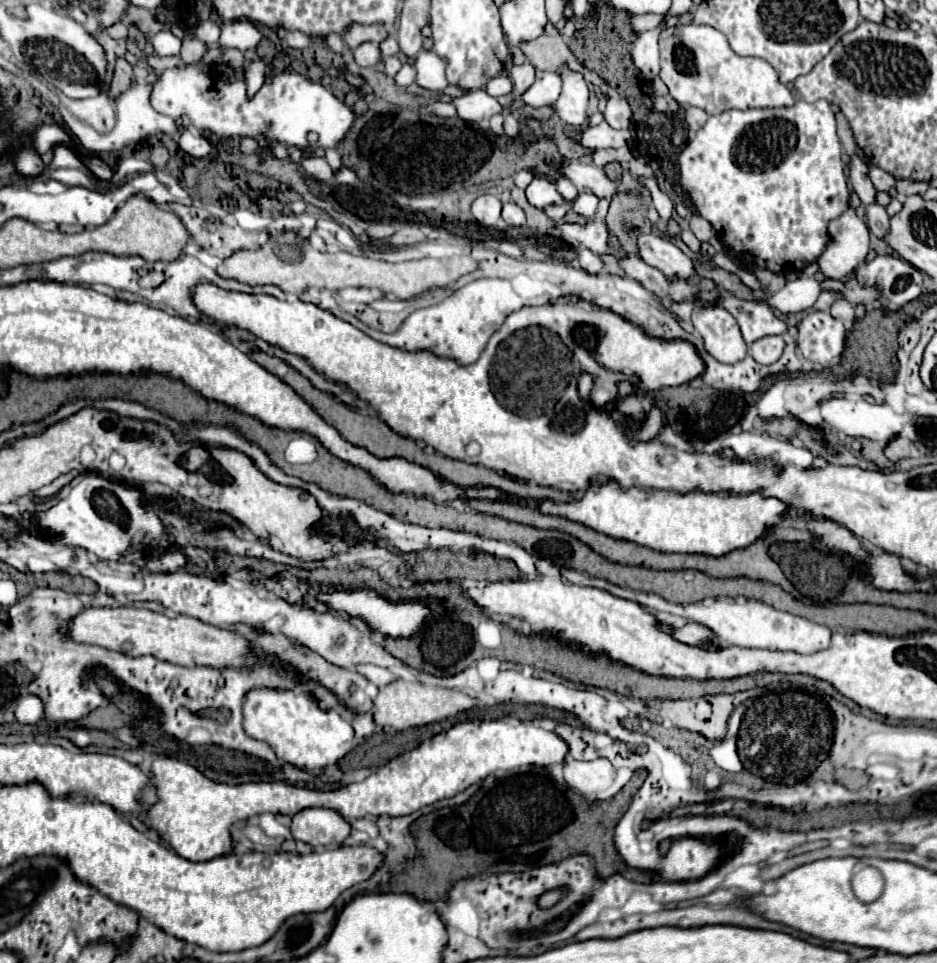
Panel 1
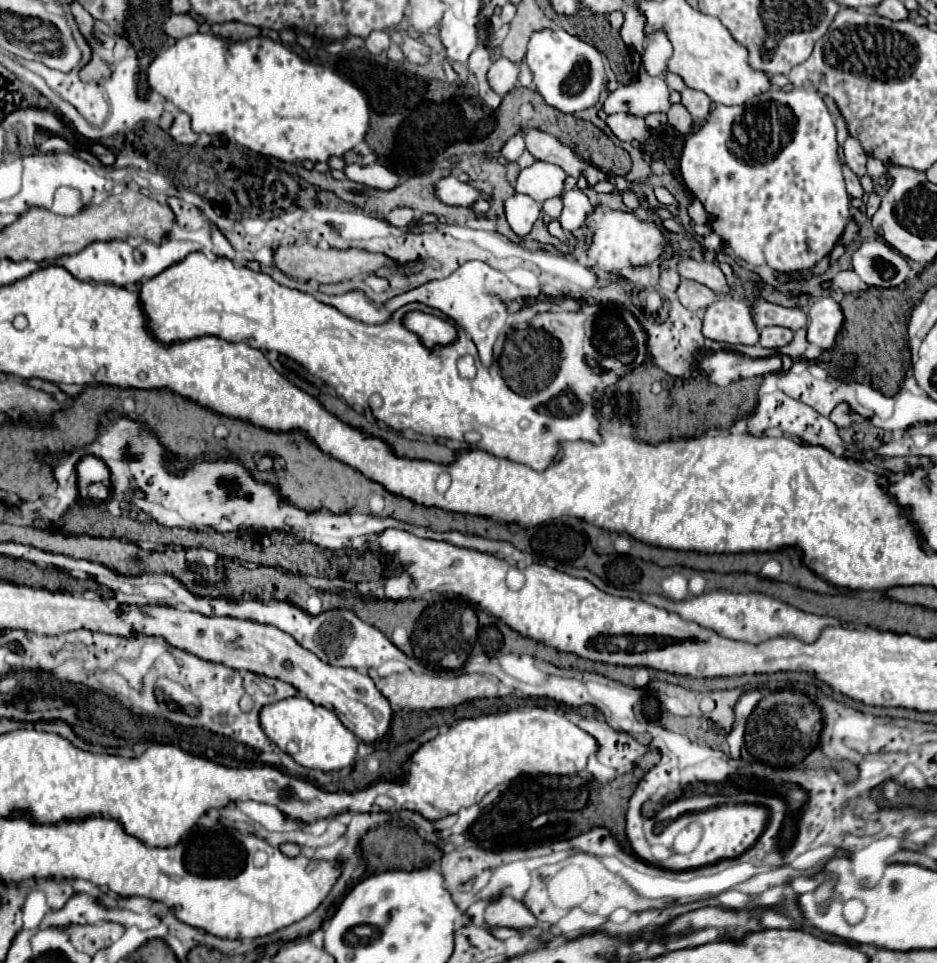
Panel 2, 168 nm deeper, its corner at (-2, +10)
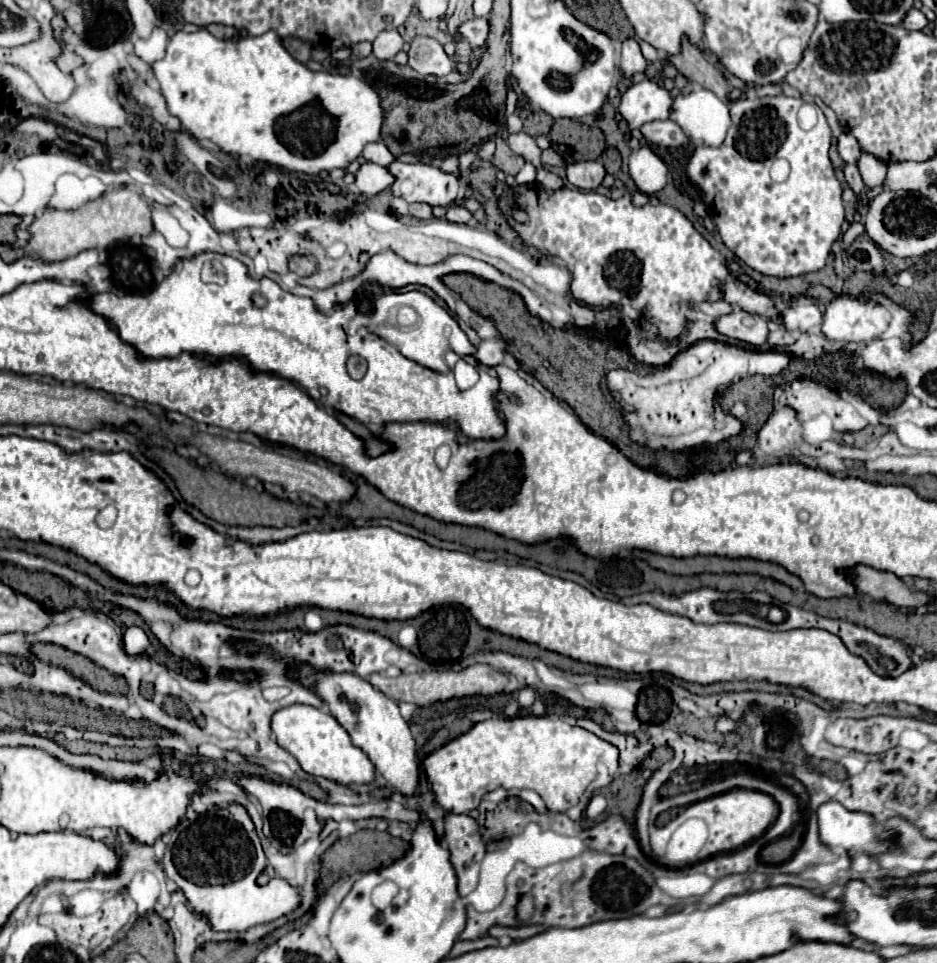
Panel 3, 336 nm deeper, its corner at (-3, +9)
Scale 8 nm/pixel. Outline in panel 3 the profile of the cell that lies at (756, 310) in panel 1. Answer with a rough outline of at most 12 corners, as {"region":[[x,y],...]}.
{"region":[[808,296],[788,300],[780,308],[784,328],[814,332],[822,326],[822,312]]}

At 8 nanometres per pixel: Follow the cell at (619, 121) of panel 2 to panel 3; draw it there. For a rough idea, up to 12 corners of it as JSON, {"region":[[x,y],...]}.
{"region":[[672,120],[644,124],[650,144],[678,148],[688,136]]}

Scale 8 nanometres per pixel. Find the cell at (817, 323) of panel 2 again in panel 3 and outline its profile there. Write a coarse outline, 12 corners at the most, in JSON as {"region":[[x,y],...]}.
{"region":[[842,294],[826,306],[822,332],[866,342],[886,332],[890,312]]}

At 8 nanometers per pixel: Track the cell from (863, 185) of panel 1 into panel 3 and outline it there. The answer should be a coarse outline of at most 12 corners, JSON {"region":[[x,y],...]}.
{"region":[[838,136],[838,154],[846,164],[856,164],[862,150],[854,136]]}

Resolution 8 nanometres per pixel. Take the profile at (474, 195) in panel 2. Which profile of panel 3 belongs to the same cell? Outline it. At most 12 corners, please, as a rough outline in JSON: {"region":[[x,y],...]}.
{"region":[[394,160],[390,192],[448,206],[458,178],[430,164]]}

